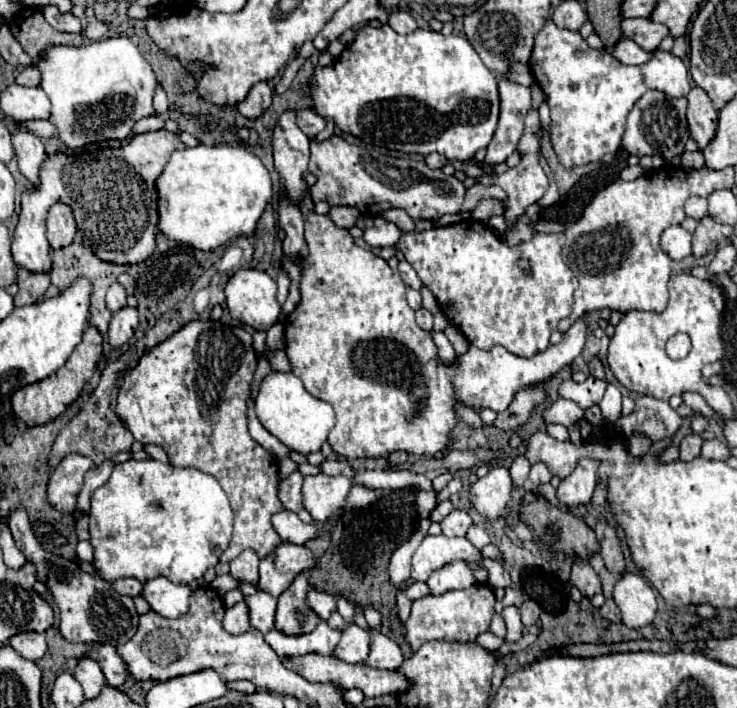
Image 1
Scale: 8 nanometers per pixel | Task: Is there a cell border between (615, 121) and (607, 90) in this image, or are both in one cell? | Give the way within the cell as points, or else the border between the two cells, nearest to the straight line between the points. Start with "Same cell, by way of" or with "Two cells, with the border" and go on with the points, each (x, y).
Same cell, by way of (616, 111)

